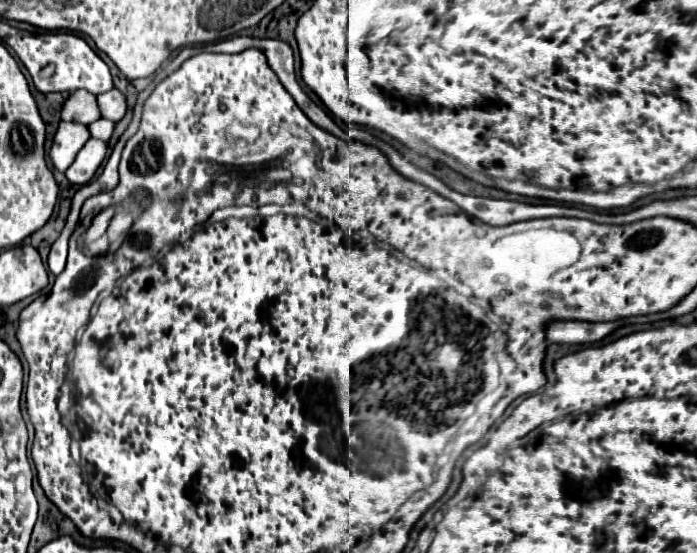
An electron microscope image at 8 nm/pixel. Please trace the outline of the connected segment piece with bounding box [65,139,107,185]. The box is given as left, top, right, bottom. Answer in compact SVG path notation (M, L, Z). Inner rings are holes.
M89 139L83 145L83 149L77 153L77 159L73 161L73 165L65 171L67 179L75 185L89 183L95 171L99 169L99 165L103 163L105 155L107 155L107 143L99 139Z

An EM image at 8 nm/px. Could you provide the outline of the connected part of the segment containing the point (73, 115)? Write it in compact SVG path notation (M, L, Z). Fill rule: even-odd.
M73 91L69 99L63 105L61 119L63 121L79 121L83 125L89 125L101 117L97 97L89 91Z

